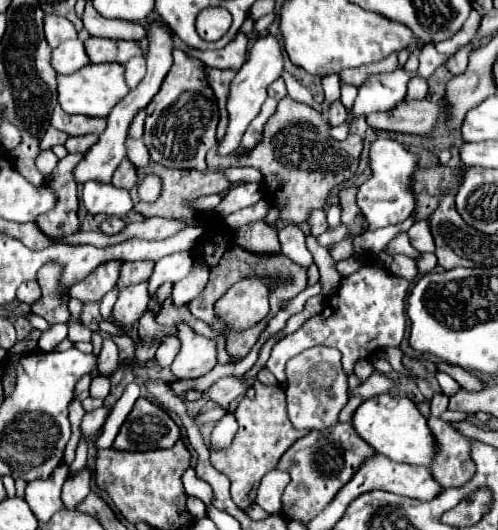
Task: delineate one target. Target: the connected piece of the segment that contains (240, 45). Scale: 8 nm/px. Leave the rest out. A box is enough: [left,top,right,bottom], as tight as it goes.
[187,32,249,70]

